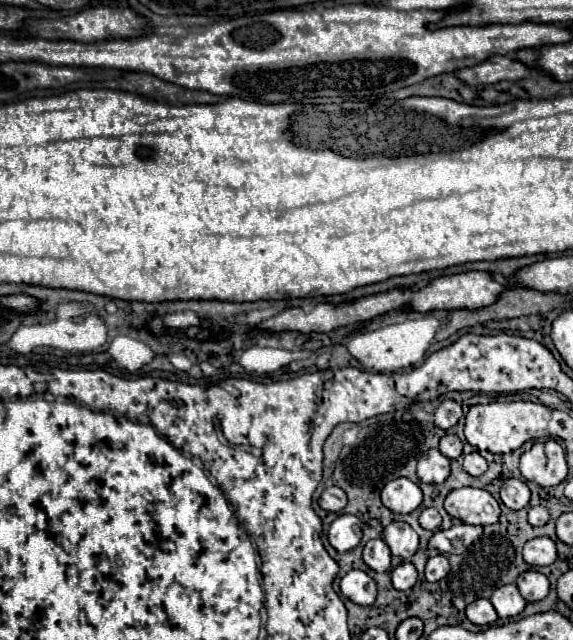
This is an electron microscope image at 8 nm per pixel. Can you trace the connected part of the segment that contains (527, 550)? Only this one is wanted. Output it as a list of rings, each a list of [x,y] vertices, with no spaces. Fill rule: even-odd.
[[[532,538],[524,544],[524,562],[530,566],[548,566],[556,560],[556,544],[548,538]]]

